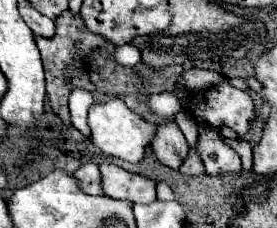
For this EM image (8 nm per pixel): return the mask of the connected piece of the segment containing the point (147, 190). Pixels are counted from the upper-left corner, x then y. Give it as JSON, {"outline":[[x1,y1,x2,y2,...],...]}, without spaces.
{"outline":[[101,164,99,170,101,170,101,178,103,178,103,192,109,198,141,202,141,204,149,204,157,198,155,180,131,174,115,164]]}

